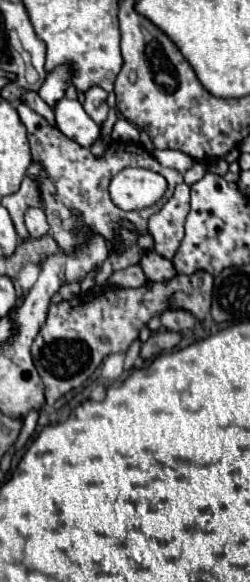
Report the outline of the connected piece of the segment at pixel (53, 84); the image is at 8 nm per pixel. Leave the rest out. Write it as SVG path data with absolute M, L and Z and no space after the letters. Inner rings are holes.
M58 66L54 72L50 72L50 74L46 76L42 88L38 90L40 98L42 98L46 104L54 106L54 104L64 96L66 88L70 86L68 78L70 78L70 68L68 68L68 66Z

